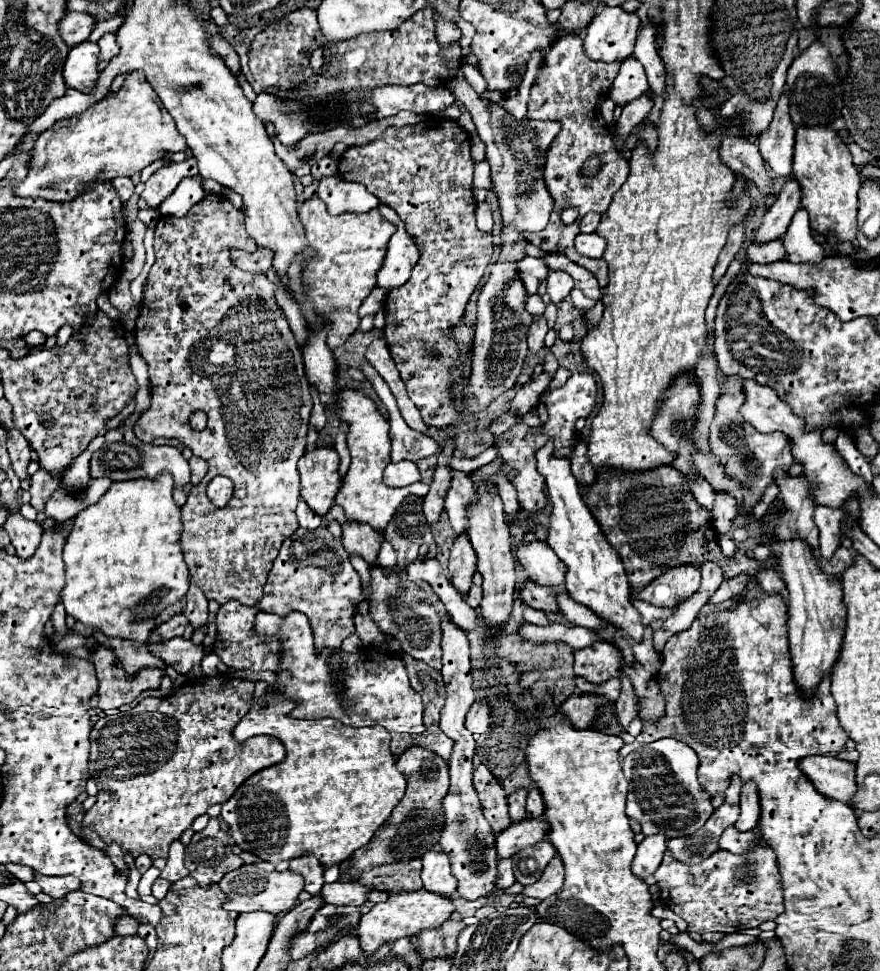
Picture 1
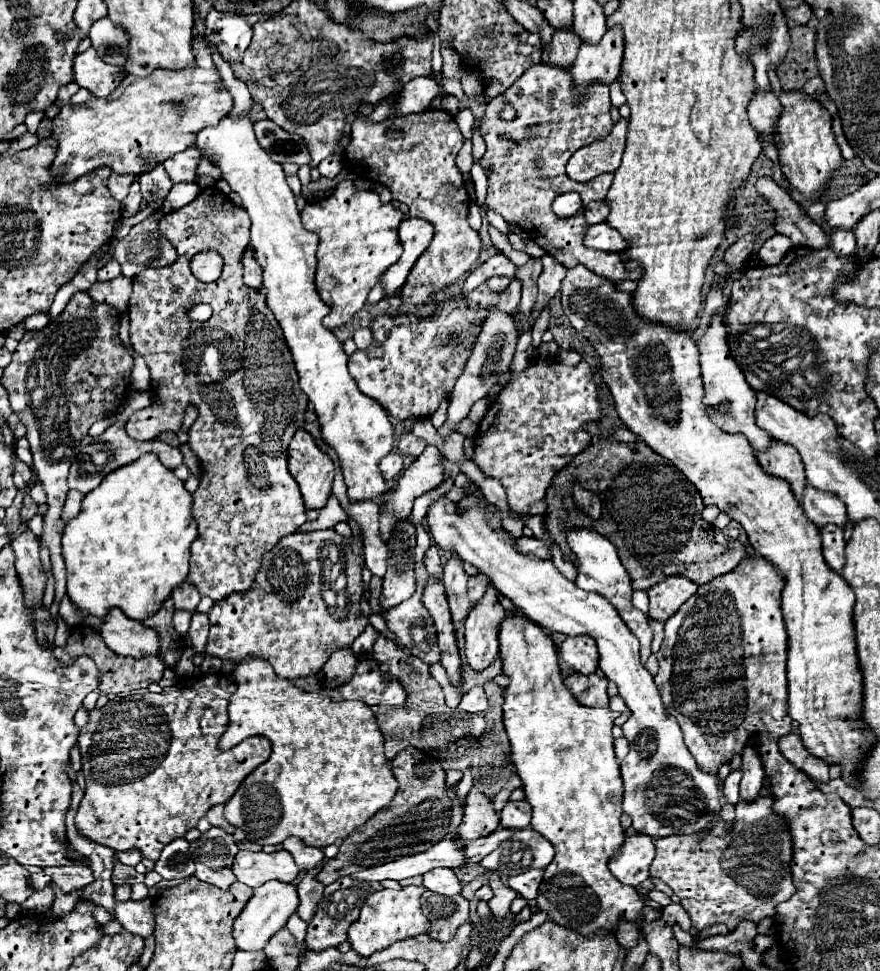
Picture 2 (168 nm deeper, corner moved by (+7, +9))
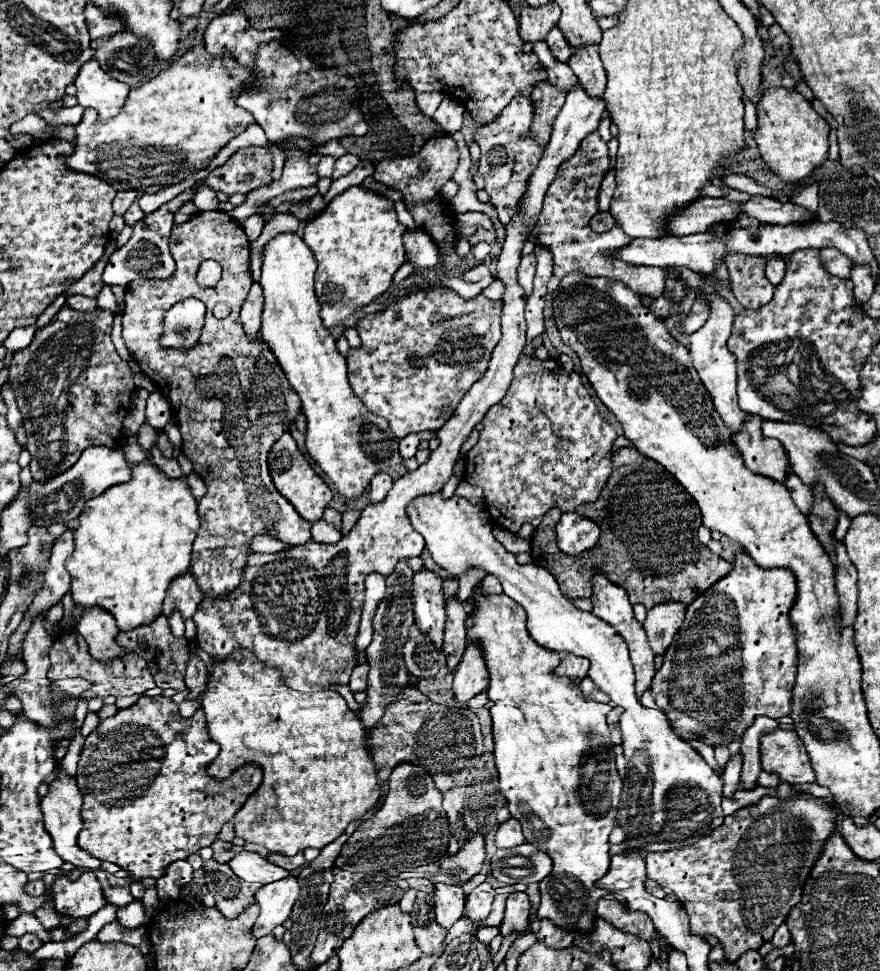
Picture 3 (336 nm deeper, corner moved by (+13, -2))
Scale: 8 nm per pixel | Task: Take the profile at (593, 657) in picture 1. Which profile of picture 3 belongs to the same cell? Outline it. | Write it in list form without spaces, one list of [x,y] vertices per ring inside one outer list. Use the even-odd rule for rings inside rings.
[[[571,653],[565,655],[561,665],[555,669],[557,675],[565,675],[571,679],[583,679],[583,677],[587,677],[587,671],[589,671],[589,661],[583,657],[571,655]]]

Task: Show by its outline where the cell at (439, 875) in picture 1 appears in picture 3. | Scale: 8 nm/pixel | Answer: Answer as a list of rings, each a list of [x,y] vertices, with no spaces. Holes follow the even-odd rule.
[[[435,885],[435,917],[437,923],[449,931],[451,925],[463,915],[465,893],[459,885]]]

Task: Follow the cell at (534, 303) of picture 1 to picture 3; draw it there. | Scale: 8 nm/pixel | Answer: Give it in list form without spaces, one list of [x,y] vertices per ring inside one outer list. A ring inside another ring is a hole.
[[[435,287],[435,289],[417,289],[415,293],[403,297],[403,299],[397,299],[393,301],[391,305],[387,305],[383,311],[377,311],[377,313],[371,313],[371,315],[365,315],[363,319],[357,321],[357,333],[361,337],[361,347],[357,349],[349,349],[347,353],[347,365],[349,365],[349,383],[355,391],[355,395],[359,399],[363,399],[365,407],[381,417],[385,417],[391,425],[391,431],[395,433],[397,439],[403,439],[407,437],[409,433],[419,433],[419,431],[437,431],[443,427],[443,423],[453,415],[455,407],[459,405],[461,397],[471,389],[471,385],[475,381],[479,381],[487,371],[489,367],[489,359],[491,359],[491,353],[497,345],[497,341],[501,339],[501,325],[499,325],[499,319],[501,319],[501,301],[491,301],[491,299],[485,299],[483,295],[477,295],[473,299],[465,299],[459,297],[455,291],[447,289],[447,287]]]

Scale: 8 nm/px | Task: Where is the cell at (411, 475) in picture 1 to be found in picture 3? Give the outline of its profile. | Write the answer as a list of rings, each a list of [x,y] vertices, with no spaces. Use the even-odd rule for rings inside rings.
[[[377,473],[371,483],[369,483],[369,503],[379,503],[387,497],[387,493],[391,491],[391,477],[387,473]]]

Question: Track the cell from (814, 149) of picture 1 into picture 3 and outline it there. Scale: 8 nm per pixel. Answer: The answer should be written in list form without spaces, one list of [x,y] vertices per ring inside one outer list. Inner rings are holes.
[[[795,87],[767,89],[757,103],[757,131],[753,133],[753,139],[761,151],[763,161],[783,181],[801,181],[809,177],[815,167],[821,167],[827,161],[829,131],[831,127],[827,121],[813,109],[811,101],[795,91]]]

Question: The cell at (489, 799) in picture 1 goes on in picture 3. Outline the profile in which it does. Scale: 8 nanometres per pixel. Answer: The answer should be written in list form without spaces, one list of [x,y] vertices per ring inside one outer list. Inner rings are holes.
[[[475,835],[471,837],[467,843],[461,845],[459,853],[457,855],[447,855],[441,863],[443,869],[451,871],[451,869],[459,869],[461,875],[457,875],[455,883],[463,885],[467,883],[473,875],[477,875],[481,871],[481,865],[483,865],[483,859],[485,859],[485,841],[483,841],[483,835]]]

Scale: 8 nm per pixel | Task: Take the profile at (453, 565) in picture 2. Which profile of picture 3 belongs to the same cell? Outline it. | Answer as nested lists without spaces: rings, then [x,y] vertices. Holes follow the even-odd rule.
[[[455,597],[447,599],[447,623],[445,623],[445,639],[443,639],[443,653],[447,659],[449,671],[455,671],[457,665],[461,663],[463,651],[467,647],[467,637],[465,637],[465,611],[461,601]]]

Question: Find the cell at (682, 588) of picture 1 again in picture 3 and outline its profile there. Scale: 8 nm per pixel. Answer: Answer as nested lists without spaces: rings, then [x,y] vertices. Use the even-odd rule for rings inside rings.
[[[663,603],[661,607],[649,609],[643,627],[647,631],[647,639],[655,655],[665,655],[665,651],[673,643],[673,637],[683,625],[683,619],[685,619],[683,603]]]

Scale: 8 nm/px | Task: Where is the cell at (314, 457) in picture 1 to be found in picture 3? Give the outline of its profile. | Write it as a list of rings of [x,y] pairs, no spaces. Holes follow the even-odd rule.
[[[285,431],[277,443],[273,443],[271,451],[269,451],[269,473],[273,479],[273,485],[277,487],[277,491],[295,507],[295,511],[315,523],[323,517],[323,511],[327,509],[327,505],[333,499],[333,491],[327,487],[327,483],[311,469],[311,465],[307,463],[307,459],[303,457],[303,453],[297,449],[295,439],[291,437],[289,431]]]

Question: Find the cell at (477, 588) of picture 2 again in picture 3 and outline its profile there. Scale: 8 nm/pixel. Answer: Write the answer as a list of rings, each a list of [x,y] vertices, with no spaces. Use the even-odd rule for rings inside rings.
[[[487,575],[487,577],[485,577],[485,579],[483,579],[479,585],[477,585],[477,589],[481,589],[483,593],[489,593],[489,595],[503,593],[499,579],[497,579],[497,577],[493,577],[493,575]]]

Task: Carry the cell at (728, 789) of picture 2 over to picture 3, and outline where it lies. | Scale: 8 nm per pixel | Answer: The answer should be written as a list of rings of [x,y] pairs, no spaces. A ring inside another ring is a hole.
[[[735,753],[729,757],[725,771],[723,771],[723,795],[731,797],[739,789],[739,777],[741,777],[741,753]]]

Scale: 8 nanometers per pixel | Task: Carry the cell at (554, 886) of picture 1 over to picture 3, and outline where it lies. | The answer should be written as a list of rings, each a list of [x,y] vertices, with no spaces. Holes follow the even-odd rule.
[[[511,893],[507,899],[505,907],[505,917],[501,923],[501,935],[507,937],[513,931],[517,933],[527,933],[529,929],[529,913],[531,913],[531,903],[527,893]]]

